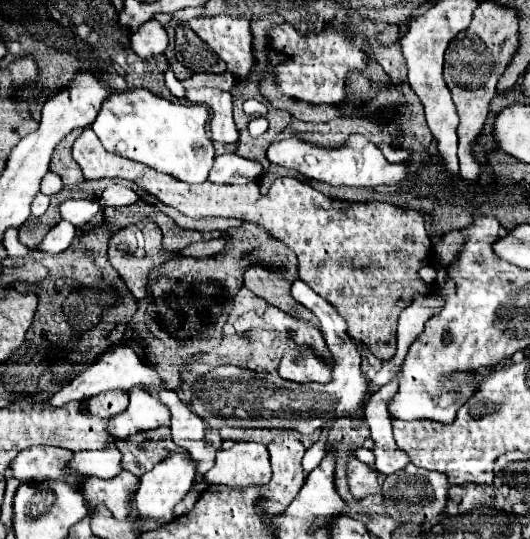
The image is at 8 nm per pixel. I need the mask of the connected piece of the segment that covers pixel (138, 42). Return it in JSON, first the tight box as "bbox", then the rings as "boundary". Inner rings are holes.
{"bbox":[130,19,168,59],"boundary":[[[150,19],[138,27],[138,31],[130,37],[130,45],[136,55],[142,59],[152,59],[152,55],[160,55],[168,47],[166,29],[156,21]]]}

